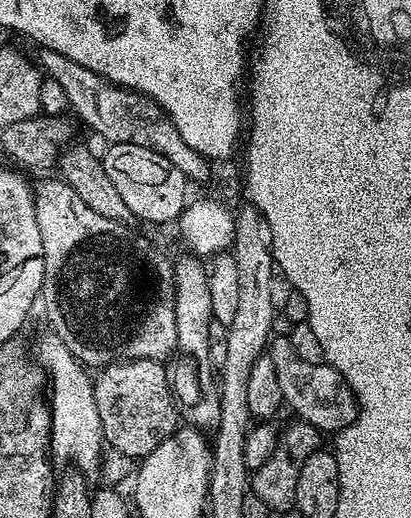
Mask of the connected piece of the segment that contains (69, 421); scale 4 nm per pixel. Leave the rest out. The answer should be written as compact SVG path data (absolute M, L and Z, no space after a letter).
M47 336L40 342L40 354L44 357L43 365L48 365L47 373L50 375L50 390L52 386L52 398L50 397L50 413L52 416L52 428L50 431L50 442L60 454L73 458L79 469L84 472L101 465L102 435L100 433L100 417L94 400L92 382L87 369L76 359L60 339L55 336Z

